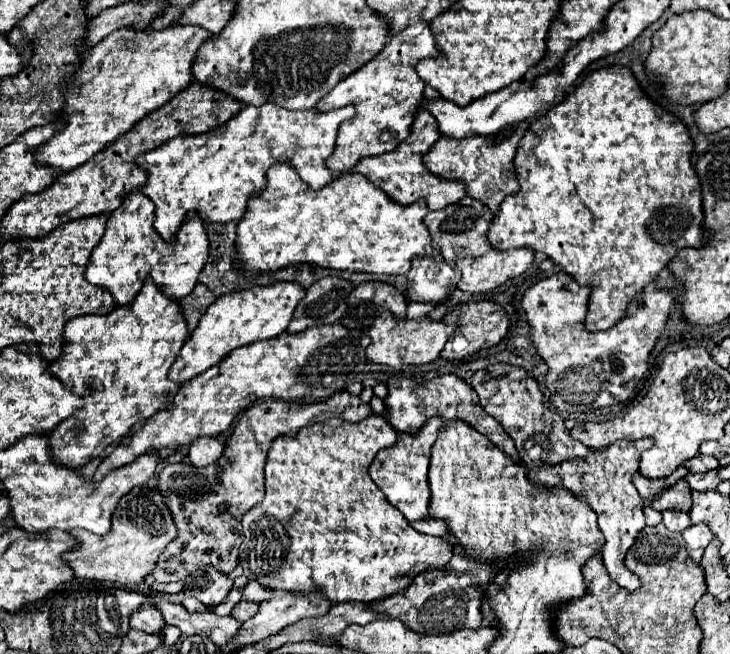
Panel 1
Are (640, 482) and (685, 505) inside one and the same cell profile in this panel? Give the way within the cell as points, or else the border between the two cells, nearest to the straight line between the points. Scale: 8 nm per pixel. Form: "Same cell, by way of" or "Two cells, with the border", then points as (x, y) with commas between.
Two cells, with the border (647, 504), (649, 499), (656, 498), (659, 493), (662, 493), (665, 489), (670, 489), (681, 479), (685, 478)

